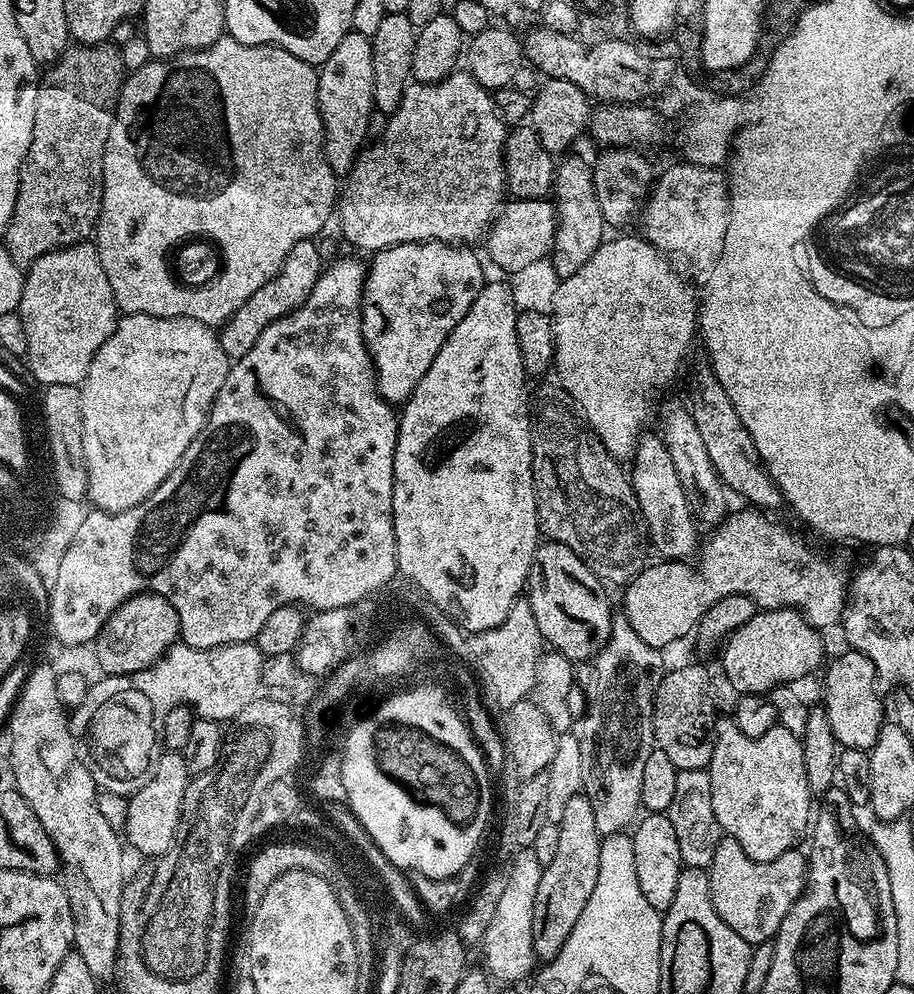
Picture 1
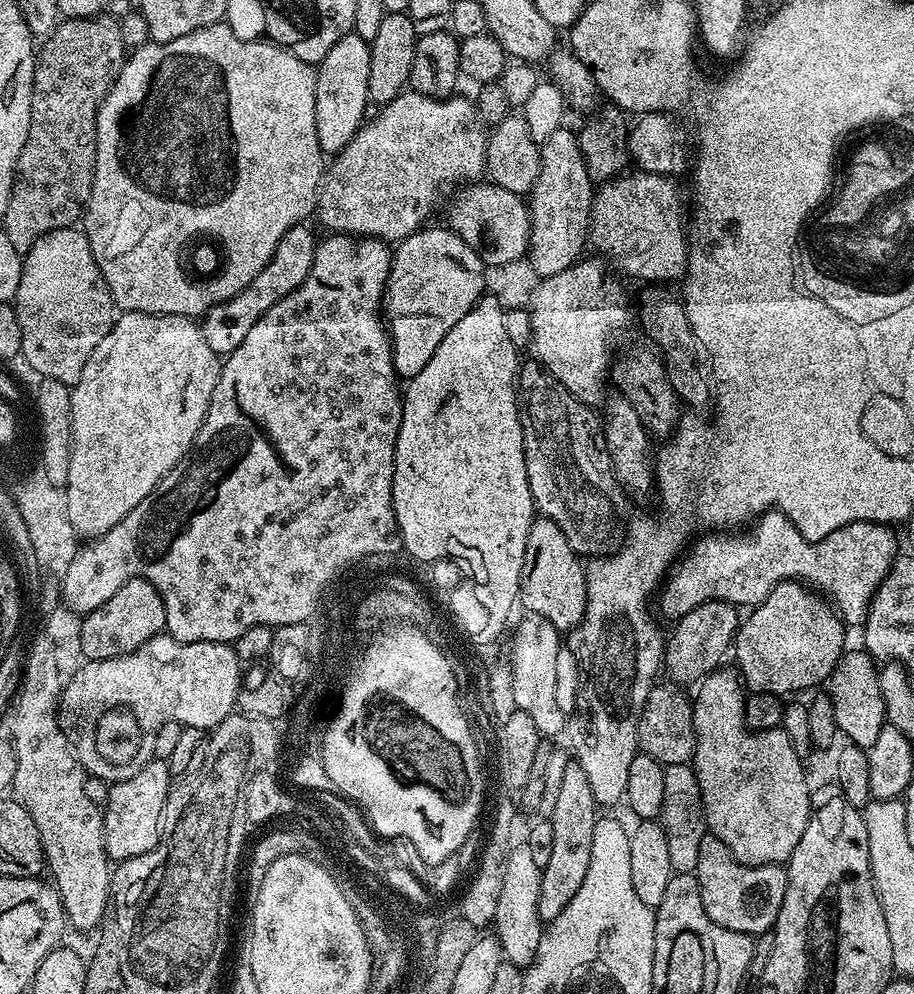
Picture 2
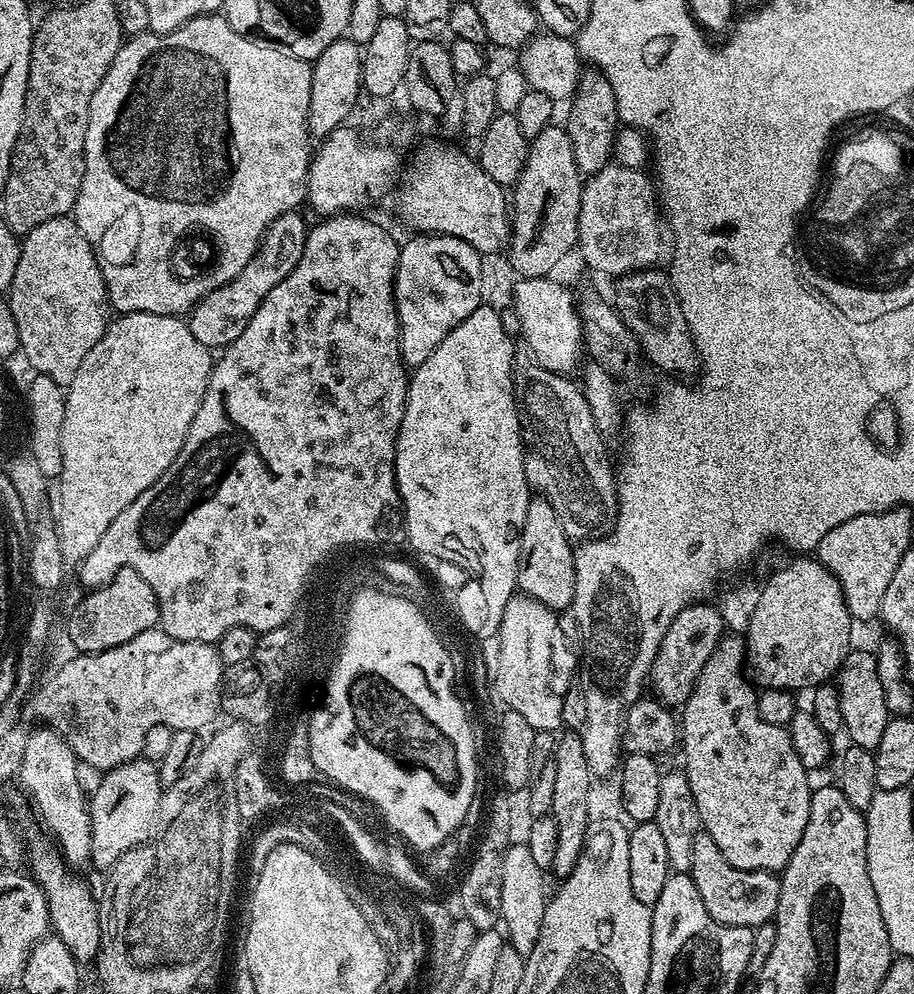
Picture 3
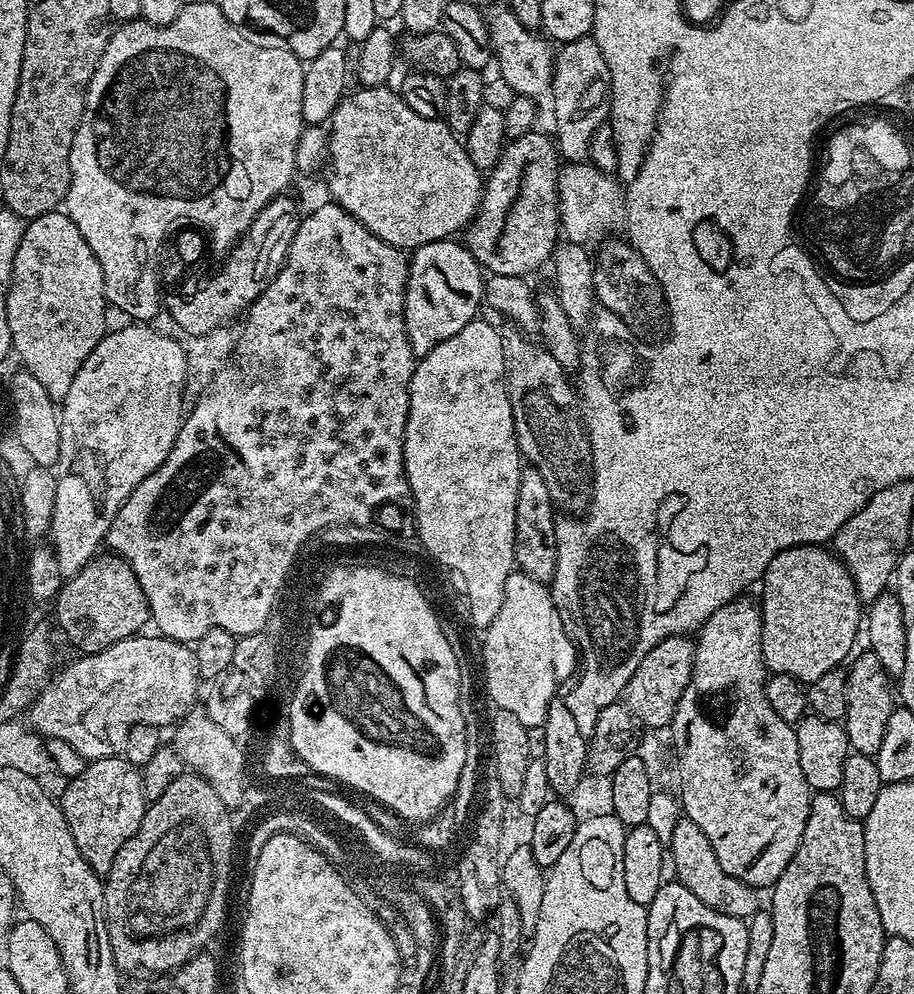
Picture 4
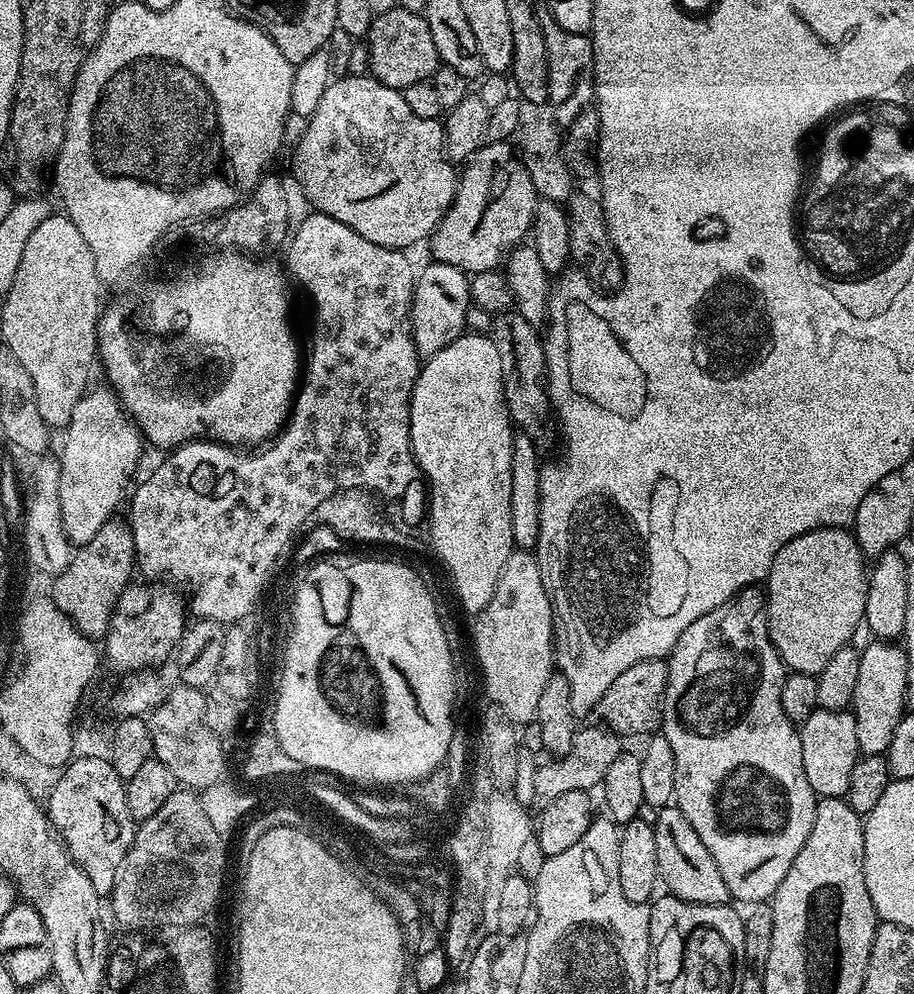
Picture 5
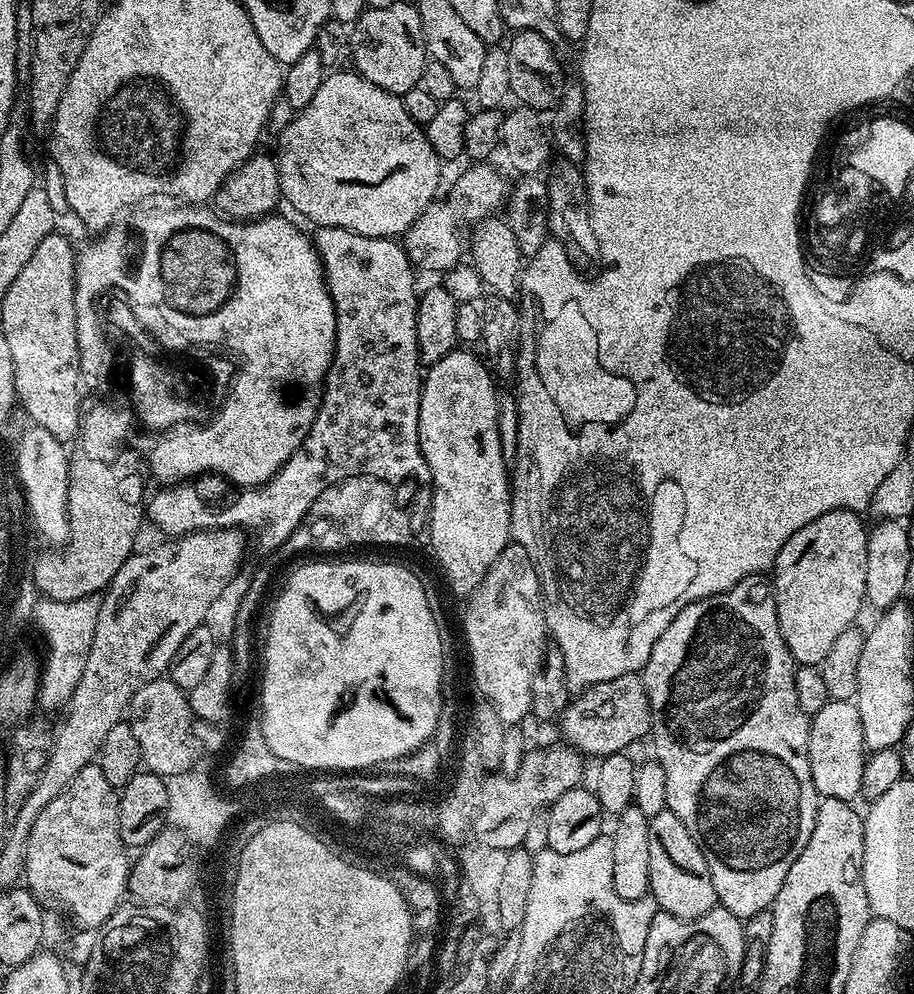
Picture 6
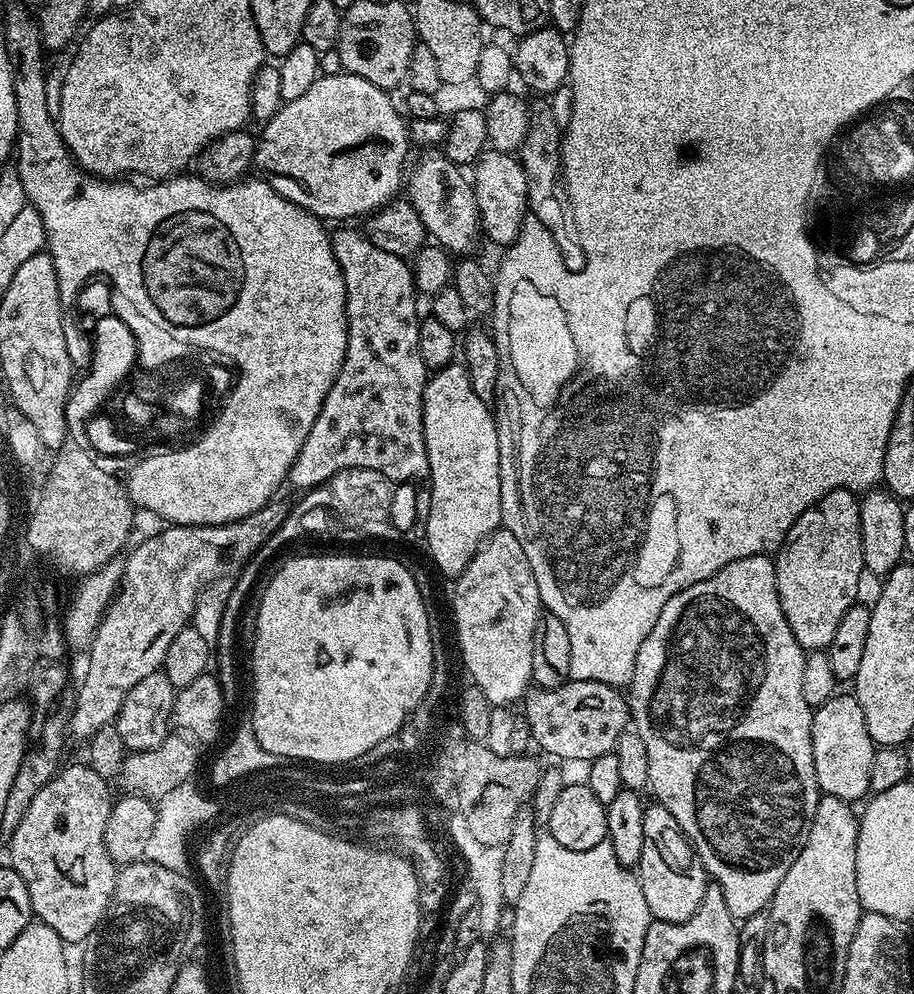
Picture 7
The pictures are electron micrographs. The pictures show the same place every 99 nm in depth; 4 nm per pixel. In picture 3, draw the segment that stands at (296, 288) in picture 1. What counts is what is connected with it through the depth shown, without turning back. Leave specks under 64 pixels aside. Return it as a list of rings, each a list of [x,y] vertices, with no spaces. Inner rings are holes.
[[[294,211],[274,218],[262,238],[260,249],[256,251],[255,258],[249,262],[246,270],[242,270],[242,274],[238,274],[238,278],[234,278],[226,286],[206,294],[206,298],[193,306],[186,323],[190,334],[194,334],[194,338],[198,338],[202,346],[209,350],[223,350],[232,344],[234,338],[238,338],[238,334],[246,330],[246,322],[254,318],[254,310],[262,306],[262,298],[266,298],[266,294],[270,294],[270,290],[274,290],[274,286],[278,286],[278,282],[282,282],[282,278],[286,278],[286,274],[294,270],[294,266],[298,266],[309,230],[309,225],[304,224],[300,215],[299,211]]]

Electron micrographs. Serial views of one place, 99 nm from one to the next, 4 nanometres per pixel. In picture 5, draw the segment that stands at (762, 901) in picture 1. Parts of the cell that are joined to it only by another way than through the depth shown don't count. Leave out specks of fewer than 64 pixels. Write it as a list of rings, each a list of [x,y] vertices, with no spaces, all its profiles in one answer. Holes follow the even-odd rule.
[[[669,806],[661,807],[656,813],[654,830],[654,843],[658,849],[659,879],[671,895],[682,898],[686,902],[695,904],[728,904],[730,897],[726,890],[726,882],[722,882],[722,874],[714,858],[710,858],[710,850],[706,850],[702,838],[694,831],[694,826],[686,822],[686,818],[679,808]]]

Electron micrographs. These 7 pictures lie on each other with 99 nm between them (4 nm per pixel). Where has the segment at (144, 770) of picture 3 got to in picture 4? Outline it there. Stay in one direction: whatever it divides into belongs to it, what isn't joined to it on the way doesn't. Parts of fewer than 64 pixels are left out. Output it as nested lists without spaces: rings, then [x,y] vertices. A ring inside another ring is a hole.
[[[123,755],[85,763],[82,774],[73,776],[67,781],[58,803],[74,834],[74,842],[78,842],[78,850],[82,850],[82,858],[86,858],[86,862],[94,869],[97,876],[107,877],[110,866],[114,866],[118,850],[122,850],[124,843],[136,833],[144,817],[146,797],[141,769],[124,759]]]

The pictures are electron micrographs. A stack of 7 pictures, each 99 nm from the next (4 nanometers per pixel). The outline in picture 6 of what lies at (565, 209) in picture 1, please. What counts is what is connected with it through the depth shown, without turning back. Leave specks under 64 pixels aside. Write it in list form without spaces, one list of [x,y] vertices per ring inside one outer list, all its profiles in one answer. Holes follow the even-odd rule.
[[[476,162],[471,165],[469,172],[464,172],[456,180],[456,185],[448,192],[444,201],[434,202],[421,214],[417,220],[405,230],[402,237],[402,247],[412,263],[413,269],[424,272],[440,272],[446,274],[455,265],[465,259],[466,249],[470,244],[470,233],[475,225],[495,217],[500,207],[505,207],[510,196],[510,184],[504,181],[504,176],[496,168],[491,168],[491,163]]]

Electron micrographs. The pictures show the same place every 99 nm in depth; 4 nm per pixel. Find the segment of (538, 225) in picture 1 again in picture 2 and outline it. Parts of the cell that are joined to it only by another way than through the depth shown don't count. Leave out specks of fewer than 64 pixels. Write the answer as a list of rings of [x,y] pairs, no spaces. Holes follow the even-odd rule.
[[[476,182],[464,191],[464,212],[453,214],[452,231],[480,255],[486,266],[525,259],[532,239],[532,218],[525,197],[518,192],[502,190],[502,186],[491,182]]]

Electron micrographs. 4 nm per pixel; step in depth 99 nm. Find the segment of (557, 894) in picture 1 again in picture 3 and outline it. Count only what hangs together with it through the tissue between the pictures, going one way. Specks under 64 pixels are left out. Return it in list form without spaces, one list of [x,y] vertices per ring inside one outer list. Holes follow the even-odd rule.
[[[568,732],[559,737],[556,742],[556,751],[552,756],[554,762],[554,798],[550,814],[558,826],[558,850],[554,854],[551,875],[563,878],[572,873],[572,867],[580,856],[580,849],[584,847],[584,840],[588,837],[588,803],[592,800],[592,783],[594,777],[590,766],[586,762],[586,750],[582,750],[582,739],[579,735]]]

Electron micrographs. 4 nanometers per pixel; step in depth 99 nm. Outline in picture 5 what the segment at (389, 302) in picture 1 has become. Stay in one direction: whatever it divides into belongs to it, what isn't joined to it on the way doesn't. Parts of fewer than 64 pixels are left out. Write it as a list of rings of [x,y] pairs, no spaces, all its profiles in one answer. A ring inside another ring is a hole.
[[[429,263],[424,273],[417,275],[412,289],[412,337],[416,354],[427,358],[446,350],[450,342],[465,335],[467,312],[472,304],[472,285],[469,277],[449,264]]]

